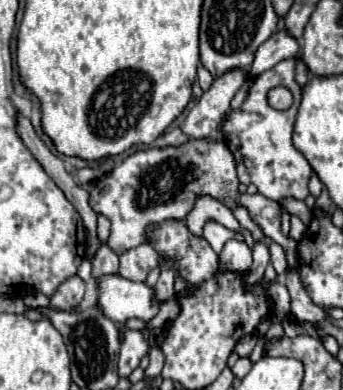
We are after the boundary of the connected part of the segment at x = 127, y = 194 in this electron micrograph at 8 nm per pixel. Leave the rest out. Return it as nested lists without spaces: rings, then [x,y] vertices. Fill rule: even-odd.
[[[194,140],[178,148],[170,146],[130,154],[120,166],[116,166],[98,184],[94,184],[94,188],[90,190],[90,206],[94,212],[104,214],[110,220],[112,226],[106,244],[120,256],[126,250],[146,242],[144,230],[148,224],[168,218],[186,218],[200,194],[210,194],[230,208],[236,208],[236,204],[244,204],[262,232],[286,250],[290,266],[296,266],[296,242],[280,232],[280,204],[264,198],[262,194],[238,194],[238,178],[232,152],[226,144],[214,140]]]

